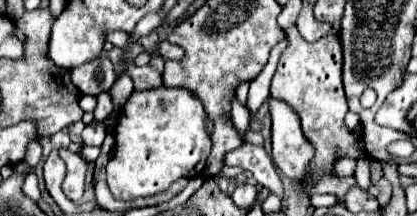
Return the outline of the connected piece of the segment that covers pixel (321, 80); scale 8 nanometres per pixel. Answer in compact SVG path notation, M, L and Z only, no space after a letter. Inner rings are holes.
M295 26L289 28L286 35L289 44L287 44L285 52L281 54L279 64L277 64L277 70L275 70L275 74L273 74L273 80L271 80L271 96L279 98L279 100L285 100L285 102L299 114L303 134L305 134L305 138L307 138L307 140L313 144L313 148L315 148L313 162L309 162L309 174L305 174L305 178L303 178L297 186L299 186L299 190L305 192L305 196L309 196L309 198L315 196L315 194L332 194L337 196L339 200L343 200L345 194L347 194L347 190L355 184L355 178L353 178L353 176L347 176L347 178L337 176L335 170L333 170L333 168L335 168L335 162L337 162L339 158L361 158L361 156L365 156L365 152L363 152L363 148L361 148L361 140L345 126L345 114L347 114L349 110L347 110L347 100L345 100L345 92L343 92L343 82L341 82L341 44L339 44L339 38L337 38L337 28L335 28L329 36L321 38L321 40L317 40L317 42L313 42L313 44L305 42L305 40L299 36L299 32L297 32ZM317 172L323 172L323 174L321 174L321 178L313 180L313 176L315 176Z

